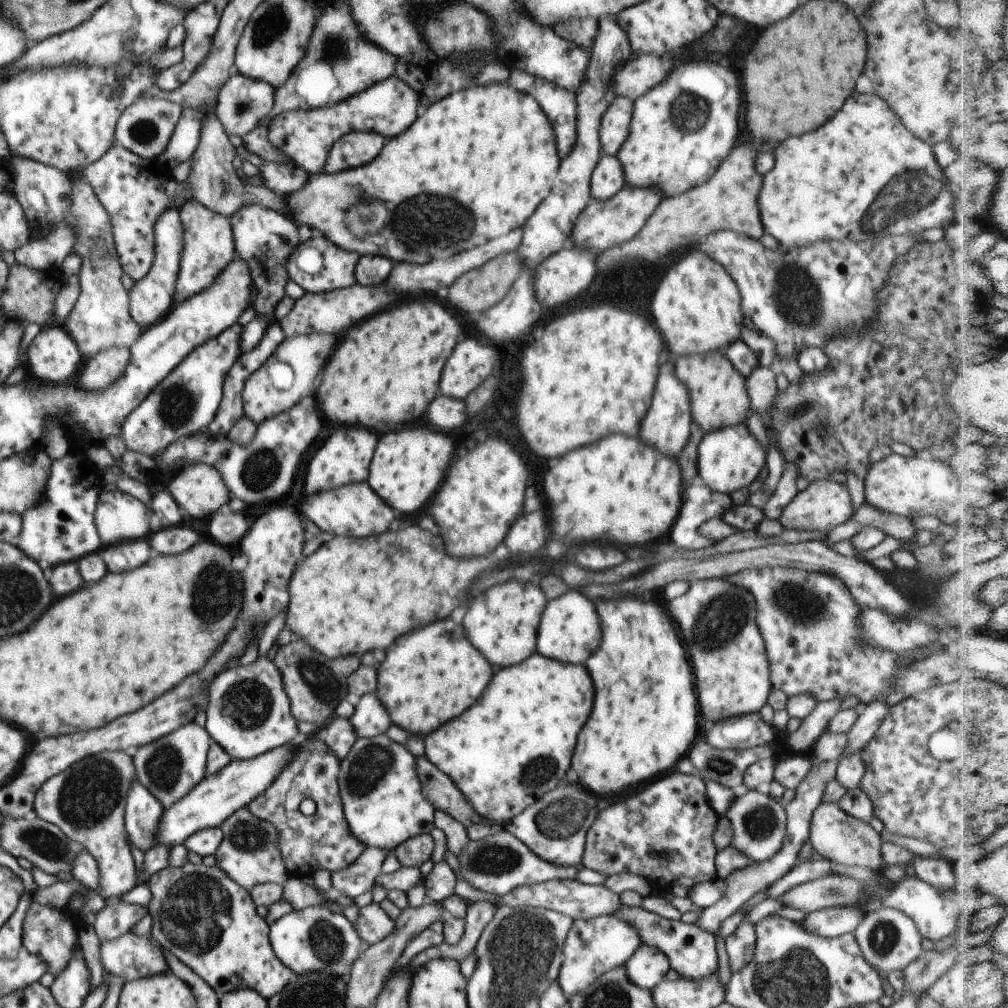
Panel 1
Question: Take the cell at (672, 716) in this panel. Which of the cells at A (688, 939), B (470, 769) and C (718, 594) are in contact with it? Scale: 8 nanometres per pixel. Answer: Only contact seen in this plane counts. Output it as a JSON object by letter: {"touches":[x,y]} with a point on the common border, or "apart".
{"A":"apart","B":{"touches":[590,713]},"C":{"touches":[690,665]}}

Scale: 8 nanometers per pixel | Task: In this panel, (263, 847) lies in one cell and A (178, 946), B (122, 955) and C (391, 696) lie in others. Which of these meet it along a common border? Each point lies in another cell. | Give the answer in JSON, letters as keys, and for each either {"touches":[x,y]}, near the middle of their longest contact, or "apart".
{"A":{"touches":[231,878]},"B":"apart","C":"apart"}

